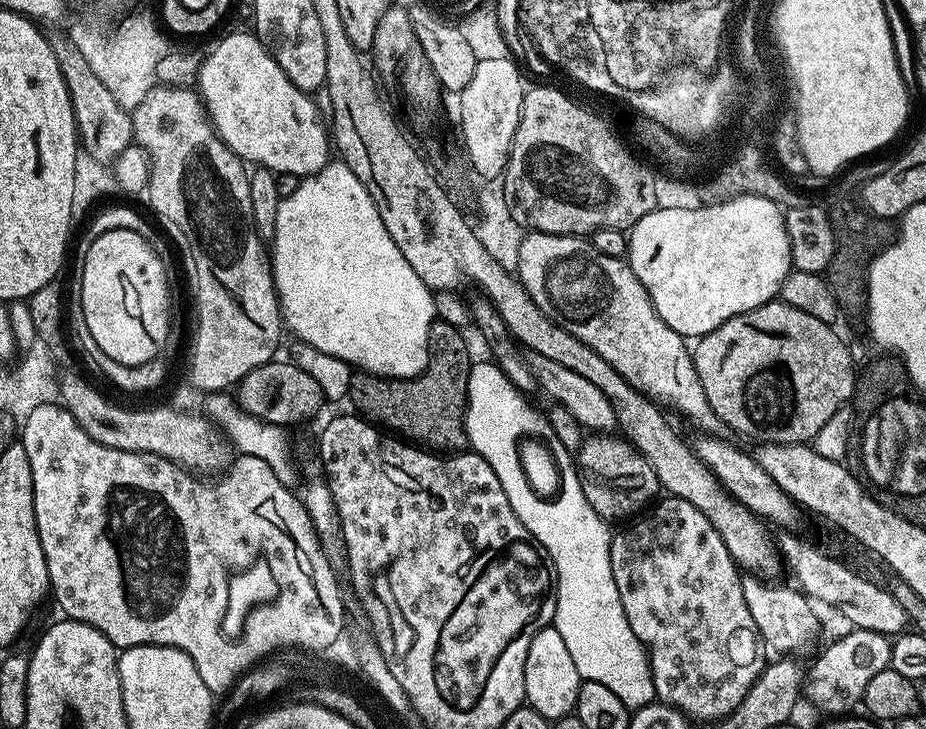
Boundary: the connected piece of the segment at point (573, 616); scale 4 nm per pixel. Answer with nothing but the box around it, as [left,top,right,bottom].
[464,363,657,710]

